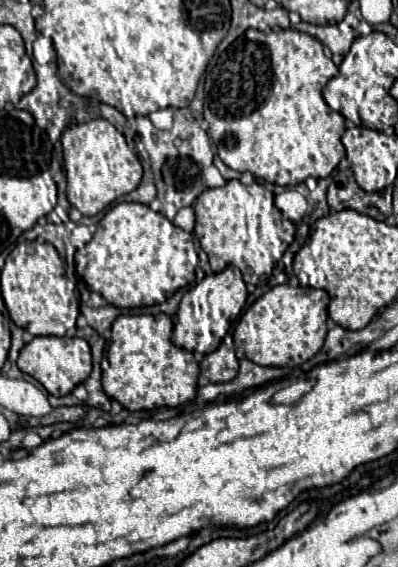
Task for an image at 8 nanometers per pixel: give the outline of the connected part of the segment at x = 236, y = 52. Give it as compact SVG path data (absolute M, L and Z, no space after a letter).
M249 29L245 31L245 37L239 37L237 41L233 41L233 45L229 45L229 49L225 49L215 65L209 69L207 77L205 77L205 121L209 123L209 129L207 129L207 135L211 137L211 141L217 145L217 153L221 157L221 161L239 171L239 173L253 173L257 179L263 179L263 181L269 181L273 185L297 185L297 183L303 183L307 177L313 177L313 179L321 179L321 177L329 177L331 171L339 165L339 161L345 157L345 147L341 143L341 133L345 131L345 117L341 117L341 113L329 109L329 105L325 103L323 99L323 89L325 85L329 83L329 79L333 79L335 75L339 73L339 69L335 67L335 63L331 61L331 57L325 55L323 51L323 45L315 39L315 37L309 37L307 33L299 33L299 31L271 31L271 33L261 33L257 29Z

